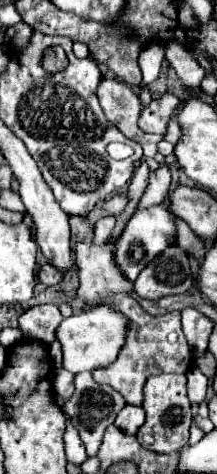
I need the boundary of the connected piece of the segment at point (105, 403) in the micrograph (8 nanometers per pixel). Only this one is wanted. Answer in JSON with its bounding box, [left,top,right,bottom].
[64,372,126,456]

